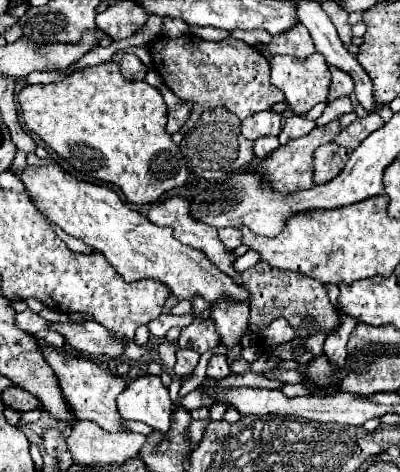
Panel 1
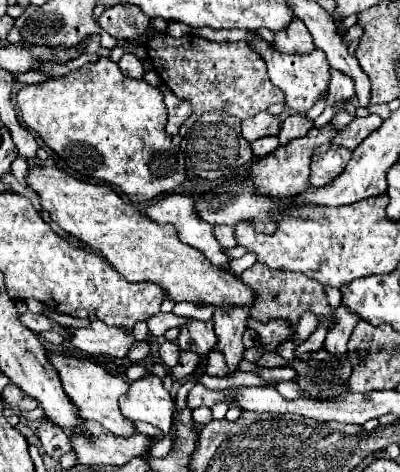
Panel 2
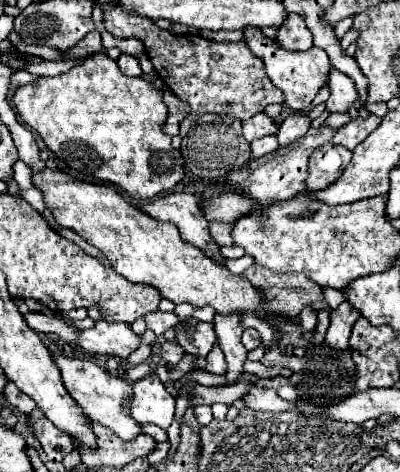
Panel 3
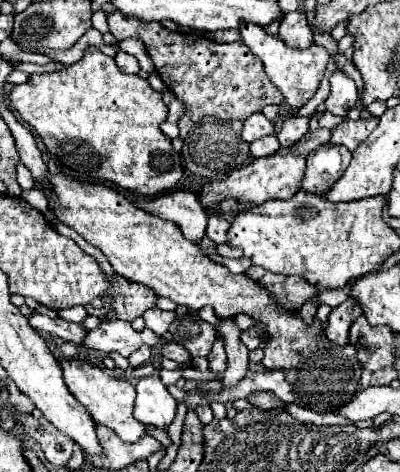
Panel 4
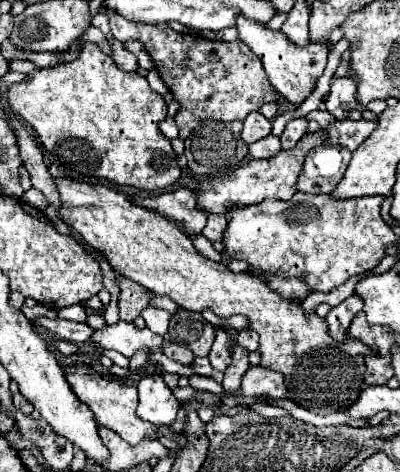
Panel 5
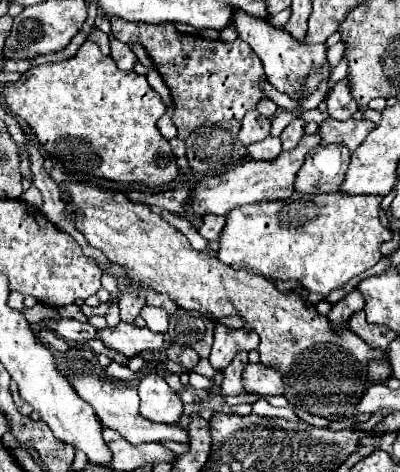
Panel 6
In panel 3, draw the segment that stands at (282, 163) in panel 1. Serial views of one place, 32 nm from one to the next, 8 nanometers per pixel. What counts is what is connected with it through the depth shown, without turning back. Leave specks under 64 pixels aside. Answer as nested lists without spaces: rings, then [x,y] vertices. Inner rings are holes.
[[[328,126],[310,128],[306,136],[302,136],[300,140],[294,140],[290,146],[278,148],[276,152],[272,152],[268,156],[256,158],[256,160],[252,160],[250,168],[234,172],[230,176],[228,186],[234,188],[234,190],[238,190],[238,192],[244,192],[244,194],[252,196],[258,202],[280,202],[280,200],[294,198],[296,194],[300,194],[300,192],[306,190],[306,176],[308,176],[308,158],[310,158],[310,154],[318,146],[330,142],[332,136],[334,136],[334,132],[336,130],[328,128]]]

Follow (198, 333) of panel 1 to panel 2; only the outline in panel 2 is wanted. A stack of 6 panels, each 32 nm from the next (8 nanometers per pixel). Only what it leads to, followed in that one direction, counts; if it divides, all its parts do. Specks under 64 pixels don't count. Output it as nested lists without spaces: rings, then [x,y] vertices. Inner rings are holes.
[[[192,320],[190,324],[180,328],[178,336],[178,346],[182,350],[192,350],[196,354],[208,354],[216,346],[218,338],[214,334],[214,324],[212,322],[200,322]]]

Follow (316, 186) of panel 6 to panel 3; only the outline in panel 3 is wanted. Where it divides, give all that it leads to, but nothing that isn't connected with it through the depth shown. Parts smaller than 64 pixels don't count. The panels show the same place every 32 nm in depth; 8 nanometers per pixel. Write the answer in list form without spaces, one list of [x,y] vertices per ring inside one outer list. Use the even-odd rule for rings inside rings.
[[[324,144],[316,148],[310,156],[310,166],[308,166],[308,180],[306,180],[308,190],[322,190],[330,186],[334,180],[338,180],[344,168],[348,166],[350,158],[352,152],[346,150],[344,146]]]

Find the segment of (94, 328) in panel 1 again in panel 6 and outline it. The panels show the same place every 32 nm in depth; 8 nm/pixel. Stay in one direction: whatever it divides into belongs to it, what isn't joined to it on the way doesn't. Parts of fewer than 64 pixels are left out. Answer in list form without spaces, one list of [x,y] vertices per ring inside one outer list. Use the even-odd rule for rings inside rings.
[[[120,322],[114,328],[98,330],[96,338],[106,346],[122,352],[126,358],[132,358],[142,350],[160,350],[164,344],[164,336],[152,332],[150,328],[138,328],[134,324]]]

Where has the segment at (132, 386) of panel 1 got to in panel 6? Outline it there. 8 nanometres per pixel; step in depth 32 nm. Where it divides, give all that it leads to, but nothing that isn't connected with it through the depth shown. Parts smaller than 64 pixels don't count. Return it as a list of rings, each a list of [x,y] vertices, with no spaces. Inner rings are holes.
[[[150,372],[140,378],[140,416],[156,424],[174,424],[184,412],[184,404],[178,394],[166,384],[162,376]]]

